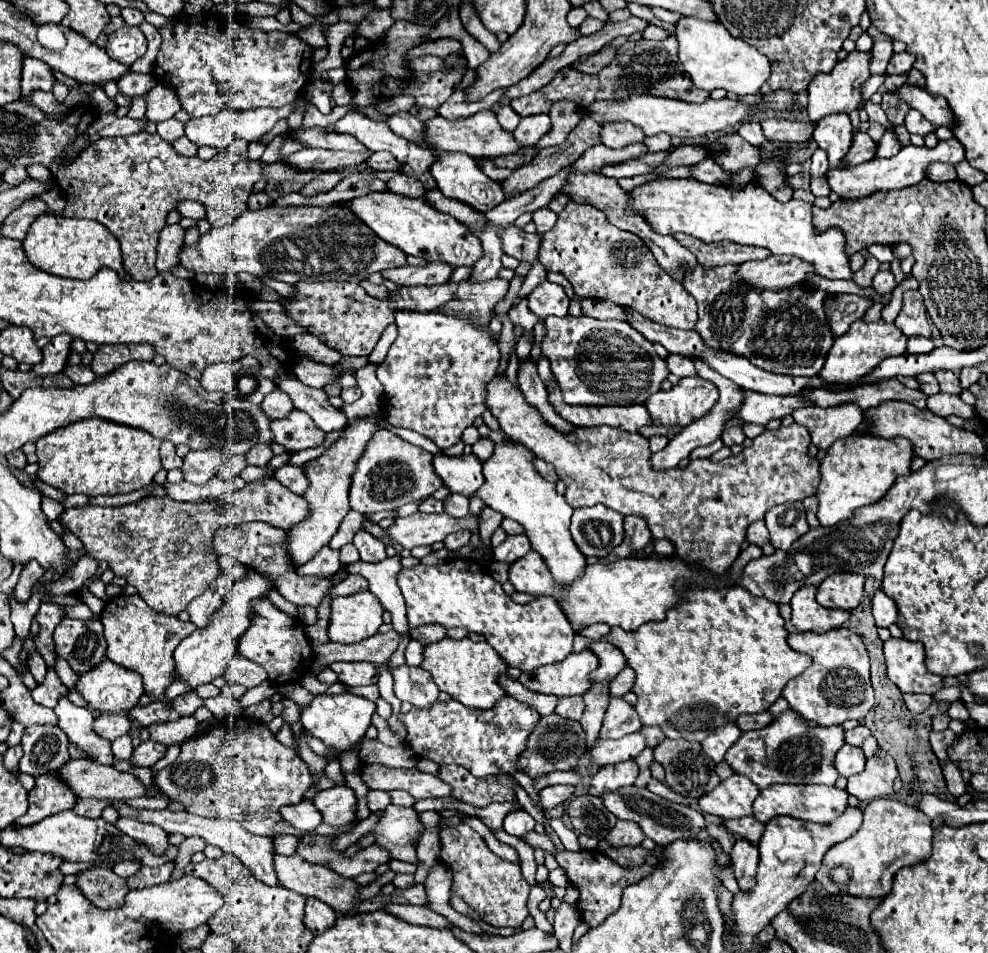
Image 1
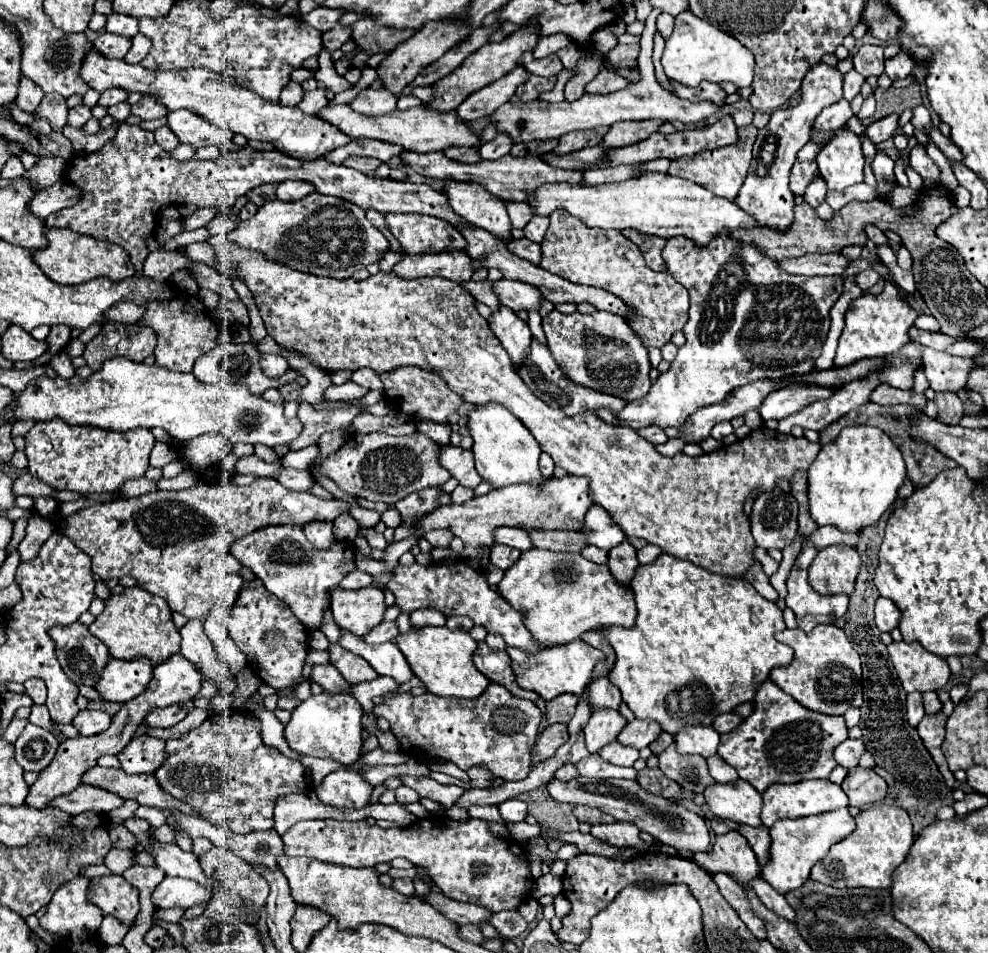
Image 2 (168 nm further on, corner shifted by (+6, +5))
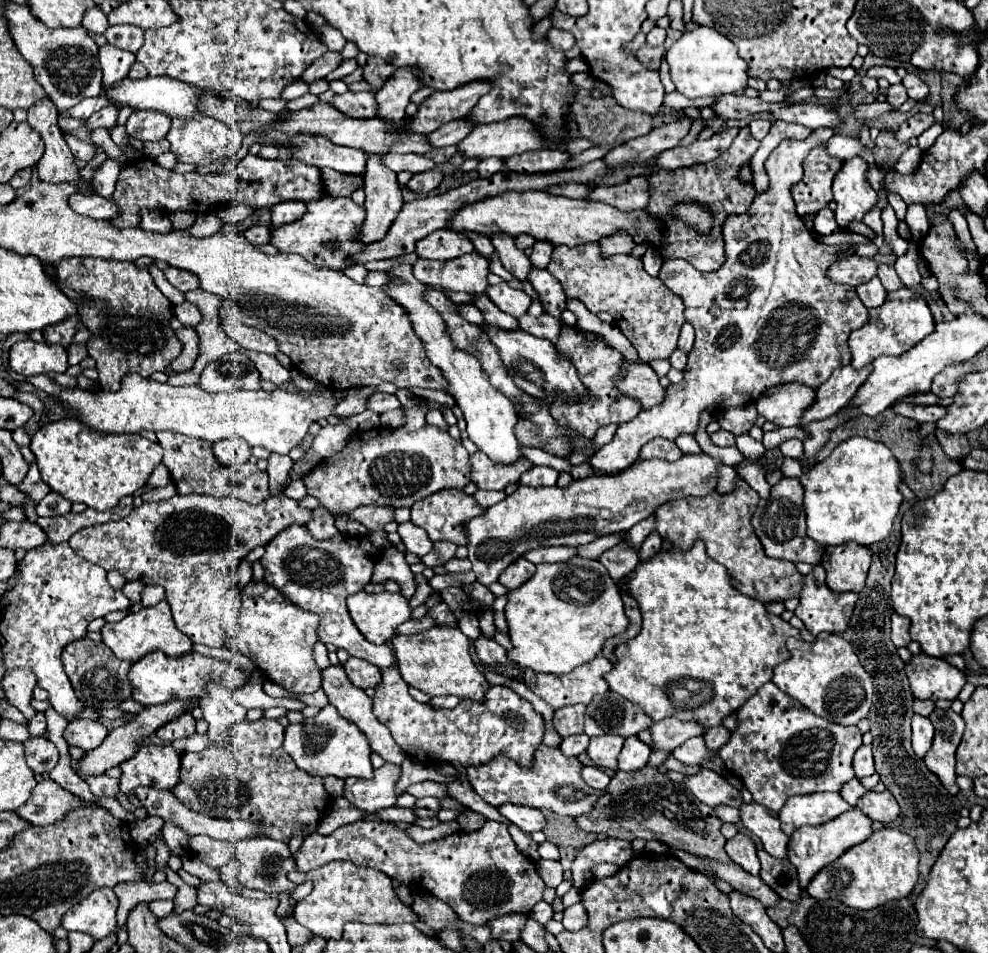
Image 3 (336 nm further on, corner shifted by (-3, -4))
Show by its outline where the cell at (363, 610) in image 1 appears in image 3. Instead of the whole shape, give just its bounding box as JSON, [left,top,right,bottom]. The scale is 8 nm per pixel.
[346,593,412,645]

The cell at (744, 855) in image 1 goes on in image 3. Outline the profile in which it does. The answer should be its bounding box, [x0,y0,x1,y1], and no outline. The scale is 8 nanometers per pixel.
[726,833,760,875]

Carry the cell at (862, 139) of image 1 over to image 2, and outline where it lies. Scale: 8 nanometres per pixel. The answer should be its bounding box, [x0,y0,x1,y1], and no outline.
[865,112,899,144]

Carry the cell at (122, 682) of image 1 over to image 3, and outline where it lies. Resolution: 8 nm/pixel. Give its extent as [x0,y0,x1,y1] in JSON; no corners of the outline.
[128,653,246,705]

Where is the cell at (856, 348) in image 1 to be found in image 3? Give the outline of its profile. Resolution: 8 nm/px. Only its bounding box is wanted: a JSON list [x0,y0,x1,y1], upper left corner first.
[848,287,934,369]

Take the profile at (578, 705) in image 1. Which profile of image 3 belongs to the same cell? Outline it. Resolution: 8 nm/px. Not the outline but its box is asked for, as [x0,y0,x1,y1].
[554,703,586,737]

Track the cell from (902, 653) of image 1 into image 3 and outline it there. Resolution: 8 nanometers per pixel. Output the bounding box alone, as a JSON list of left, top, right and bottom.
[906,653,966,701]

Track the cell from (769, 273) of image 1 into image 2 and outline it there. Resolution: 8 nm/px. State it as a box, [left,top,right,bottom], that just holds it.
[779,254,851,276]

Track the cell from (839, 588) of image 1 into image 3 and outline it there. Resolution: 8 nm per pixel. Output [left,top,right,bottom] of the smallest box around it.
[822,543,872,593]

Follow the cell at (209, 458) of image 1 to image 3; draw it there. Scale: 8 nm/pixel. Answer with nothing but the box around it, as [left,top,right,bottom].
[214,439,250,467]

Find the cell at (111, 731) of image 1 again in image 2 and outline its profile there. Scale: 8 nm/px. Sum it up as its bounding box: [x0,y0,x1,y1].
[71,710,111,736]

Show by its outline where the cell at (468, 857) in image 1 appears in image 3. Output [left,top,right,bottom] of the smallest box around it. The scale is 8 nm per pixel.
[294,819,544,925]

